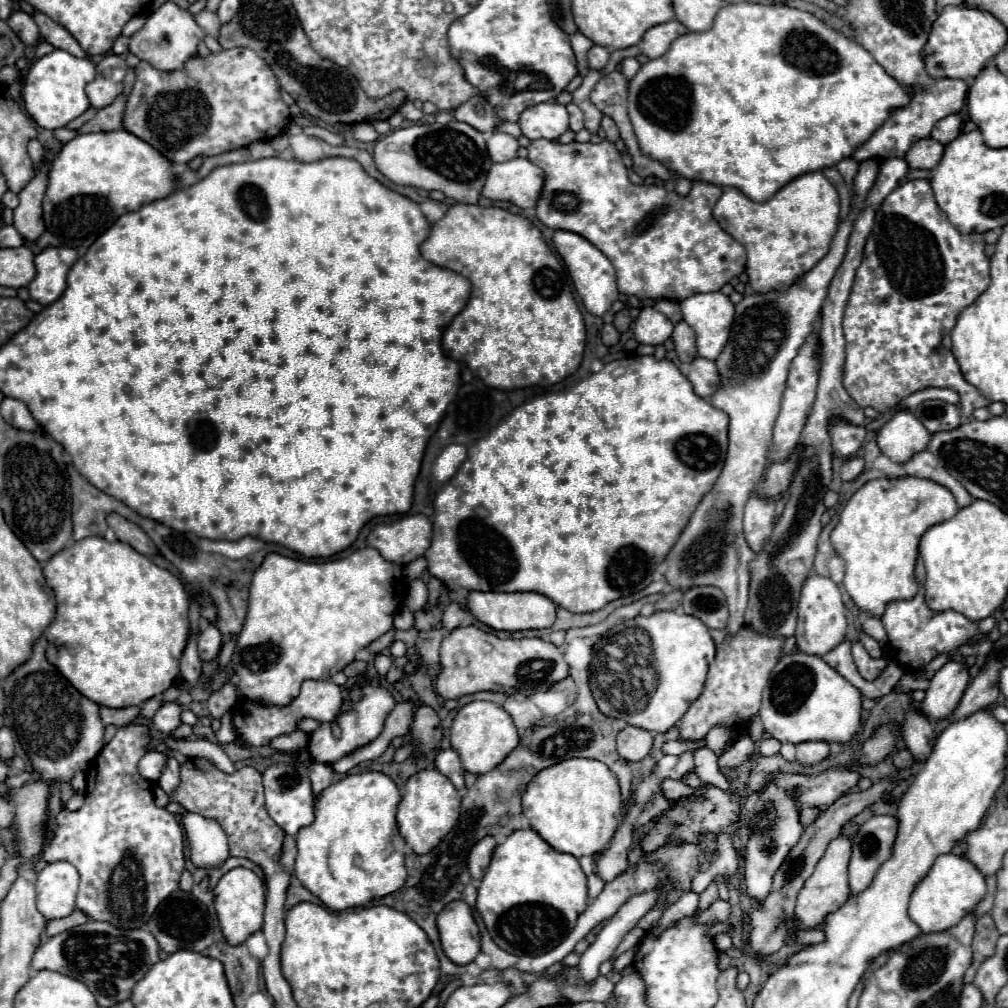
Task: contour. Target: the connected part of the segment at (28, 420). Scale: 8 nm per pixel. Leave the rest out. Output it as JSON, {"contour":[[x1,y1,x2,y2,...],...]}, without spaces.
{"contour":[[5,398,1,402,1,416,7,424,13,424,13,428,21,428,25,432,37,432,39,424,27,410,27,406,21,400,15,398]]}

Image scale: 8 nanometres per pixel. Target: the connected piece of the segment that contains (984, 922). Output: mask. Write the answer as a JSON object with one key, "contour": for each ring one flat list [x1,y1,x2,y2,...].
{"contour":[[985,914,979,918,977,922,977,932,973,938,973,964,969,966,969,970,965,972,965,982,971,982,977,974,977,968,995,952,995,944,997,944,999,932,993,924,991,914]]}

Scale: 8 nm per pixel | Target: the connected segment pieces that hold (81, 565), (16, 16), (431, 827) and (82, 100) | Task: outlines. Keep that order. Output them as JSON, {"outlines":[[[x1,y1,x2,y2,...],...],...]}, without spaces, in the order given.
{"outlines":[[[89,536,83,540,73,542,69,548,61,550,57,556,53,556,45,568,43,568,47,586,55,592,55,600,57,600,57,614,55,620,47,626,45,630,45,638,49,640,49,648,47,648,47,660,89,700,93,700,99,706,107,706,107,708,127,708,127,706,139,706,145,700,163,694,179,676,179,658,185,650,185,644,189,640,189,594,185,592,181,580,177,576,173,576,169,570,159,568,157,564,153,564,147,556,139,554,137,550,133,550,129,544,125,542,107,542,105,538,99,536]],[[13,12,7,20,9,28,19,36,19,40,25,44,25,46,35,46,37,40,39,40,39,28,35,24,35,20,25,14,25,12]],[[421,770,413,774,401,788,401,804,397,810,397,824,405,842,413,848,415,854,431,852,457,824,461,796,447,776,433,770]],[[53,50,51,54,39,58,31,68,23,82,21,96,29,116,41,128,63,128,71,120,79,118,87,108,89,100,85,96,85,86,95,78,95,66,89,58,77,58,65,50]]]}

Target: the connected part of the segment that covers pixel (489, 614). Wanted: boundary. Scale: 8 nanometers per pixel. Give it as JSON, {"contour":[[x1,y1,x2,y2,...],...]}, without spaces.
{"contour":[[469,592,467,608,471,614,493,630,539,630,549,628,555,622,557,606,543,594,537,592]]}

